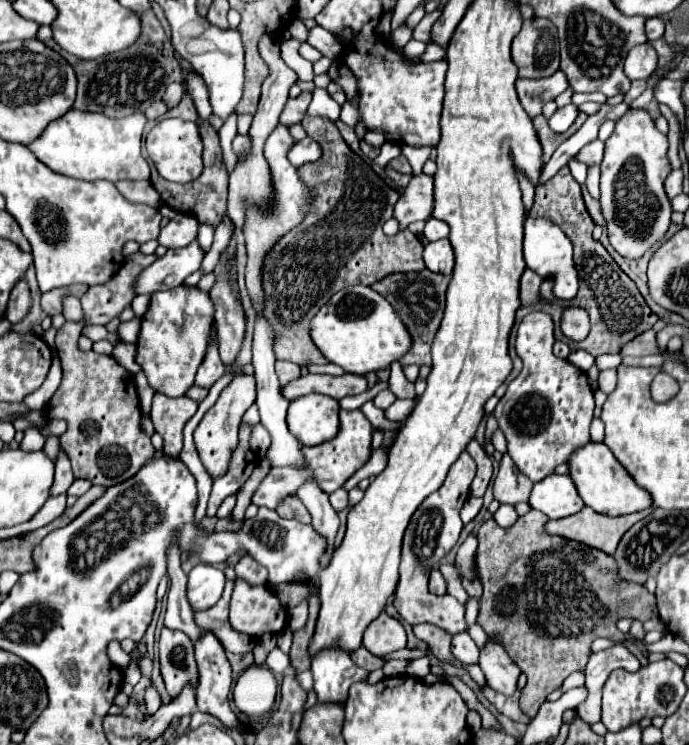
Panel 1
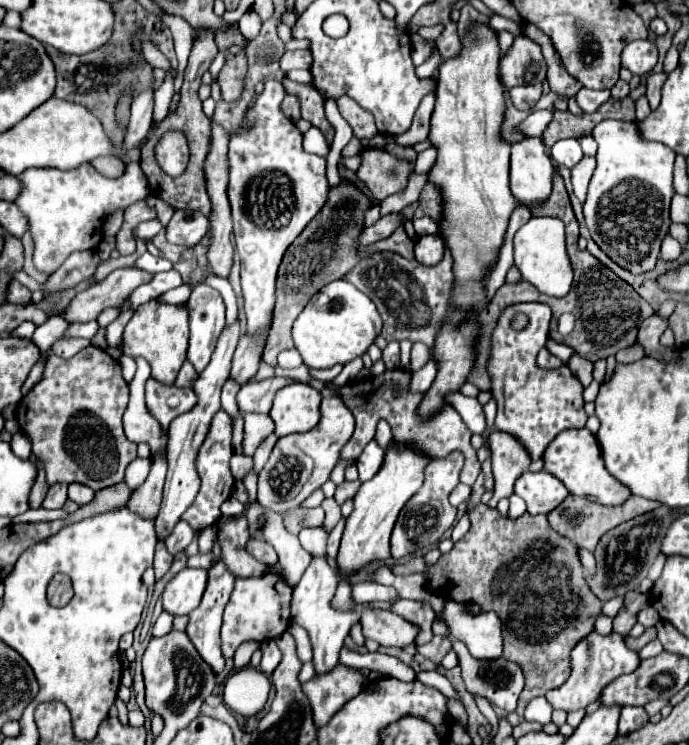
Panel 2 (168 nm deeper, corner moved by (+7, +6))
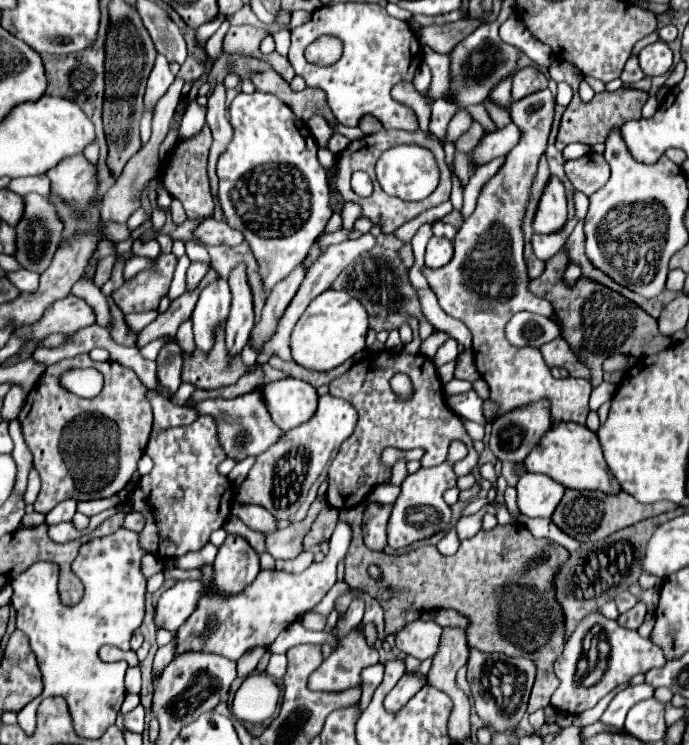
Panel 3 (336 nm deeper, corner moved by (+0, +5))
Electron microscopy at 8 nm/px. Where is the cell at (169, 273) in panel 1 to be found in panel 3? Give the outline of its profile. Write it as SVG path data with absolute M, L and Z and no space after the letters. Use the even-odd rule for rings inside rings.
M69 294L67 298L57 300L53 306L49 306L37 324L21 328L17 330L17 334L27 336L27 342L37 342L53 332L73 334L81 328L91 326L93 322L95 322L95 310L83 298Z

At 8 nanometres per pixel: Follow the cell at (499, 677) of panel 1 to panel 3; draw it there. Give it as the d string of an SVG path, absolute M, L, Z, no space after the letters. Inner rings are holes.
M461 440L451 442L449 456L443 464L433 468L419 468L415 474L409 474L401 484L401 494L395 500L391 520L389 520L389 546L393 550L403 550L413 542L431 538L433 534L445 530L451 522L451 506L443 500L443 492L457 486L457 474L453 472L453 464L467 456L467 446Z

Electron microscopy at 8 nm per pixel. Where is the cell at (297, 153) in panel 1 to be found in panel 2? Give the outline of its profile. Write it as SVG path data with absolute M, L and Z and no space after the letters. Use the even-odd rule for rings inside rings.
M310 127L310 131L304 133L304 149L310 151L310 153L314 153L314 155L326 157L328 151L330 151L330 143L322 135L322 131L318 131L316 127Z

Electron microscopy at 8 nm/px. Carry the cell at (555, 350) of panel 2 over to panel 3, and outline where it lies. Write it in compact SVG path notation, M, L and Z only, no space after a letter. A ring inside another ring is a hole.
M517 312L505 328L507 340L521 346L543 346L559 336L559 326L553 320L545 320L545 316L537 316L533 312Z

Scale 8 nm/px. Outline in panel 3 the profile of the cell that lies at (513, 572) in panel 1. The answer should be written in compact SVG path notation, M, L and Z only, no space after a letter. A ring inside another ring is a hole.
M359 504L355 508L343 508L339 512L341 520L353 524L353 540L345 556L345 582L351 588L367 592L375 600L381 602L385 610L387 634L393 634L401 630L407 622L419 618L423 610L453 608L471 620L471 626L467 632L467 640L471 646L479 648L481 652L503 652L507 656L531 658L537 664L537 680L531 692L527 712L531 714L539 708L549 706L551 694L559 686L559 678L553 672L553 662L563 654L563 646L567 644L563 608L555 598L555 578L561 566L569 560L569 552L551 540L535 538L523 524L505 524L505 526L497 524L493 530L479 530L473 538L463 540L459 550L453 556L439 554L435 546L423 546L407 554L389 556L383 552L373 552L363 544L363 538L361 538L363 510L365 510L365 504ZM371 564L377 564L381 568L383 574L379 580L369 578L367 568Z

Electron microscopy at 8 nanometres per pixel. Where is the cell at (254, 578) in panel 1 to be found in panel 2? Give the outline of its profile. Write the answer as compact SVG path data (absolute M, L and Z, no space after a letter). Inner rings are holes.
M250 539L248 541L248 553L252 553L260 563L272 567L278 561L278 555L274 551L274 547L270 547L270 543L266 543L264 539Z

